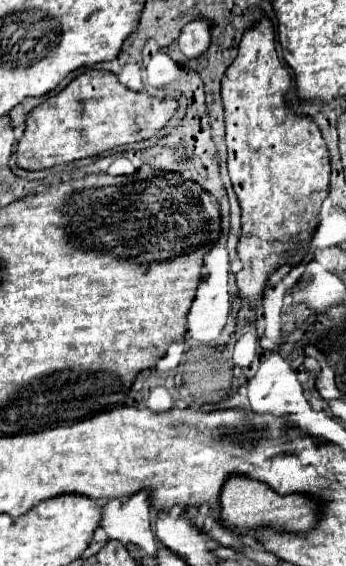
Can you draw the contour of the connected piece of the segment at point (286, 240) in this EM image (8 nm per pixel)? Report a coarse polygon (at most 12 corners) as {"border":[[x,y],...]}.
{"border":[[267,17],[221,79],[239,297],[309,253],[329,193]]}

